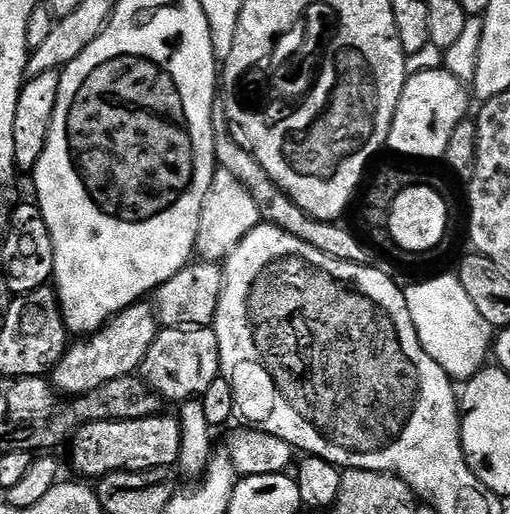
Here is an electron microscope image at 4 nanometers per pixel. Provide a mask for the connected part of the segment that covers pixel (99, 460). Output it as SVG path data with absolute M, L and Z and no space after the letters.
M159 415L131 421L90 422L83 426L69 442L70 461L78 473L101 479L109 473L135 473L145 469L170 469L178 465L182 451L182 423L177 416Z

